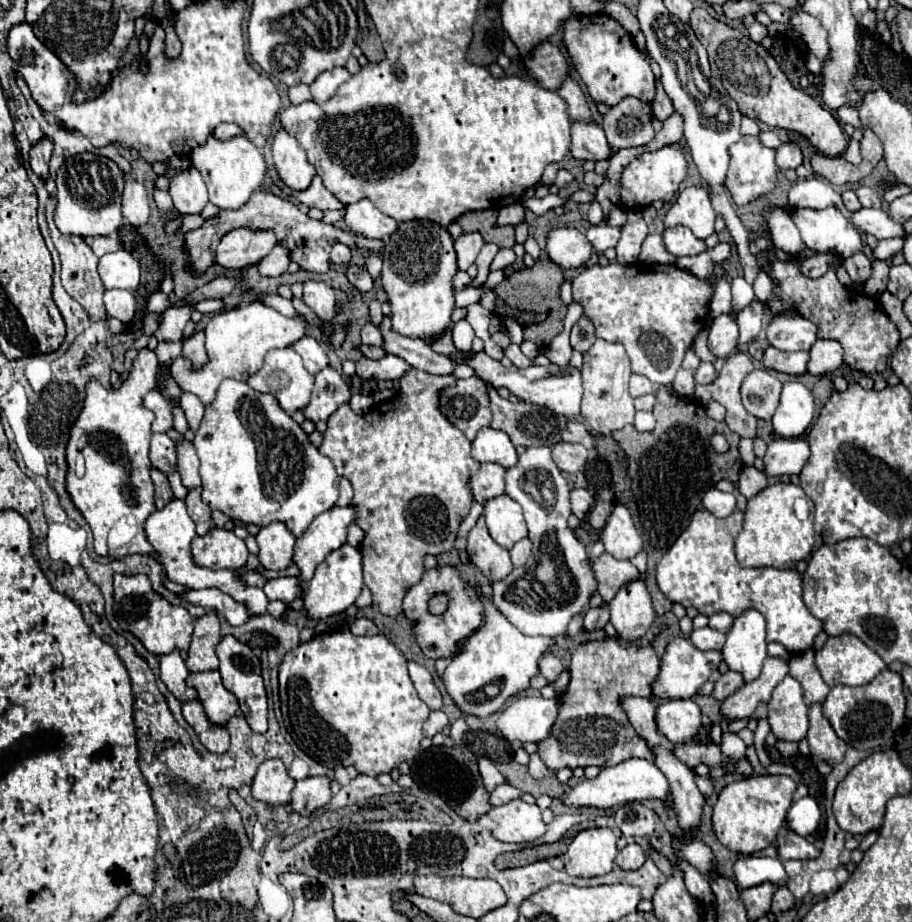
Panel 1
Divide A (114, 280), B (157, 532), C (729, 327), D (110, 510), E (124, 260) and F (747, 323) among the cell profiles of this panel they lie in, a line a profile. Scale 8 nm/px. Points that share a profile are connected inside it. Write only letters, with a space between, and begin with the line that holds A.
A E
B
C
D
F

